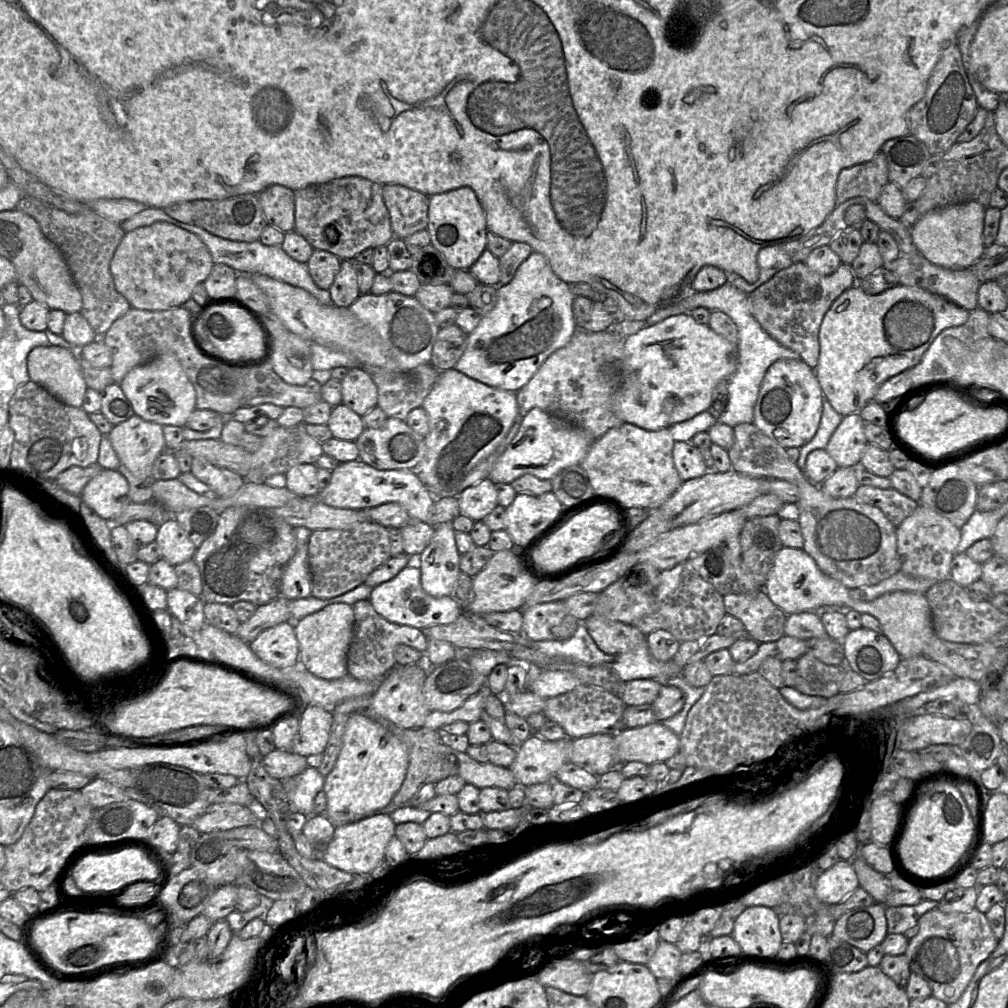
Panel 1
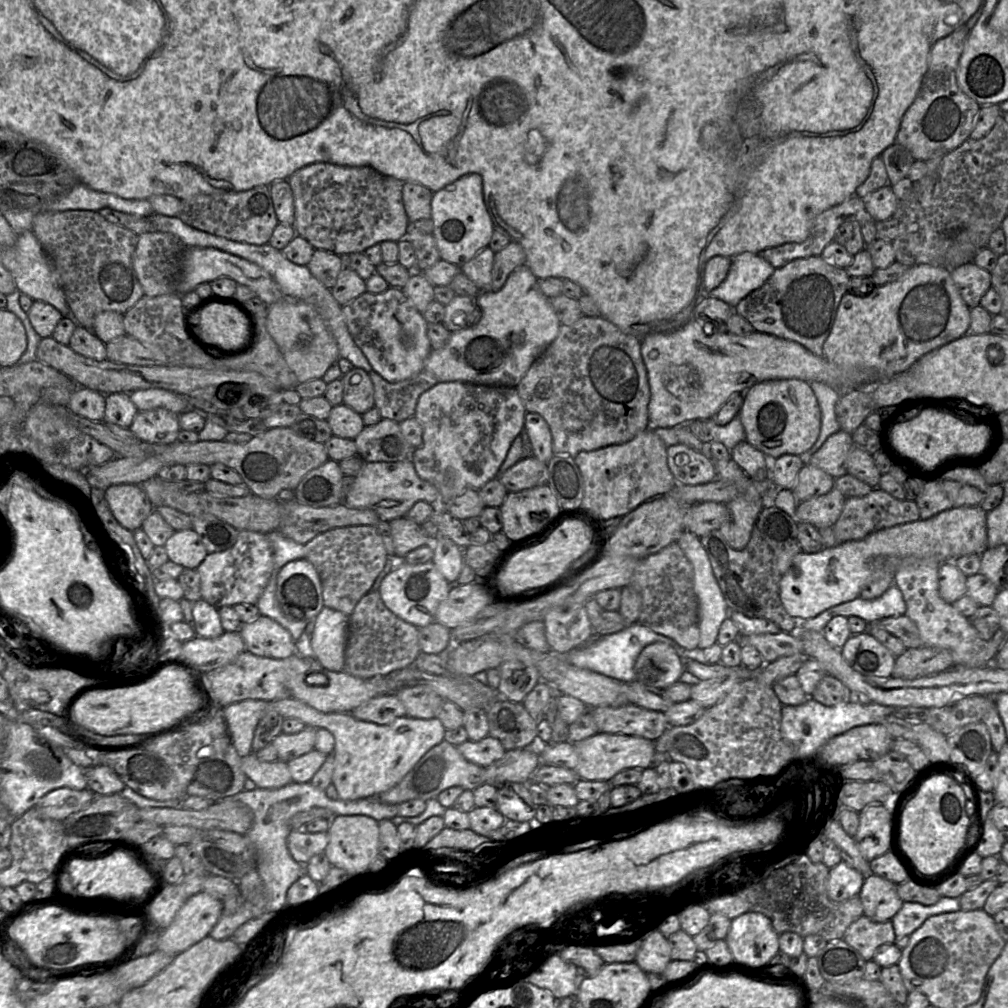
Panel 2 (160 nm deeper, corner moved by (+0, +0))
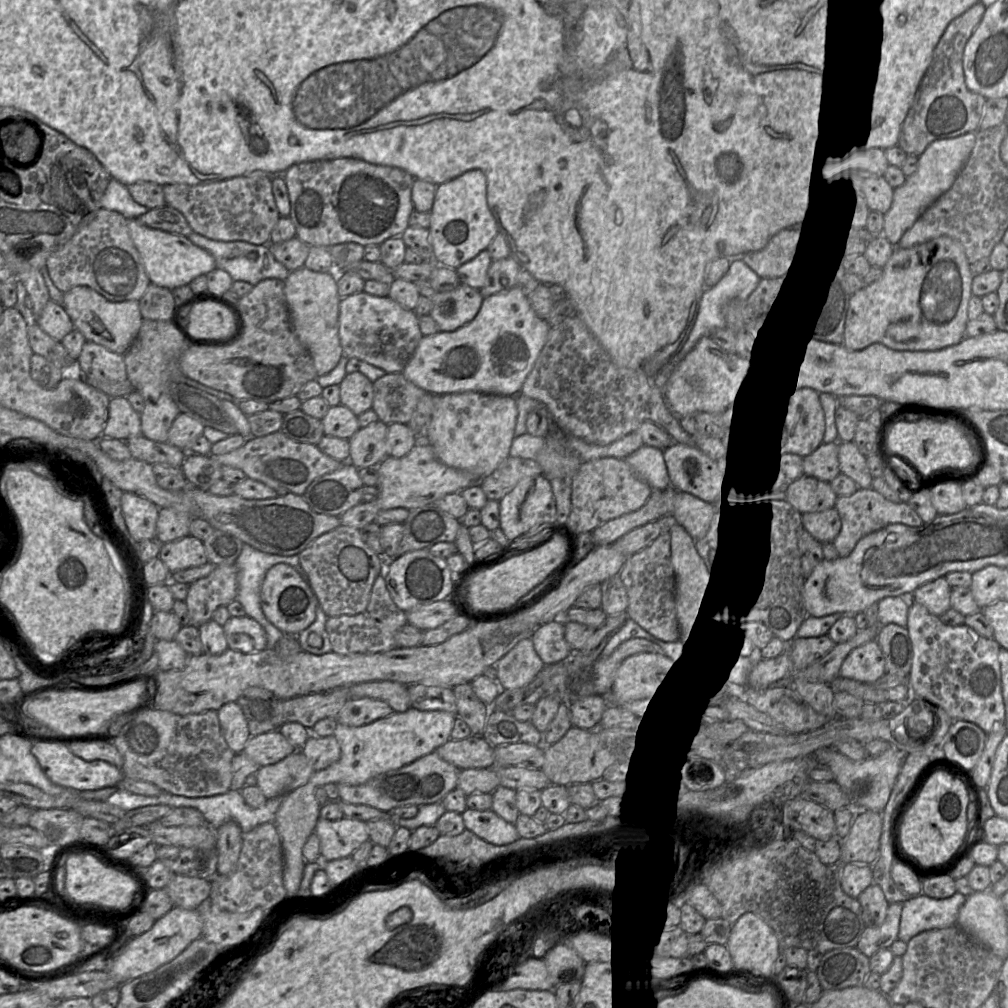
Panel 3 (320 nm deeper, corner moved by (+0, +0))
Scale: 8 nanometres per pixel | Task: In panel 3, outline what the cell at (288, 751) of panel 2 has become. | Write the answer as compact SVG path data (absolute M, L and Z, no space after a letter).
M273 730L251 736L241 753L259 766L266 766L279 762L296 750L300 749L290 744L279 730Z

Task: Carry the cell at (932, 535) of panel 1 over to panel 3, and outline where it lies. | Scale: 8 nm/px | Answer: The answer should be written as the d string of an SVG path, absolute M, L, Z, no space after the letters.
M909 598L907 627L913 662L908 676L912 695L939 706L954 720L965 720L979 726L986 734L996 724L1005 723L999 644L993 638L978 634L965 624L949 626L939 616Z

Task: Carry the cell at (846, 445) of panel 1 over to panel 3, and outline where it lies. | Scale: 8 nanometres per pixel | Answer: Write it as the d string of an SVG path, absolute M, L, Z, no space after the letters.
M839 442L820 445L810 455L798 461L799 476L813 477L830 483L841 473L838 453Z

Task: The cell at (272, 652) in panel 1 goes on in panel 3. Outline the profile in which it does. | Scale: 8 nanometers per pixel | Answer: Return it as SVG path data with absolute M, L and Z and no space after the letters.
M231 616L222 627L230 649L251 654L267 648L264 628L251 617Z

